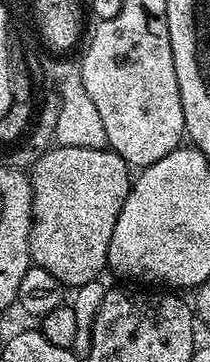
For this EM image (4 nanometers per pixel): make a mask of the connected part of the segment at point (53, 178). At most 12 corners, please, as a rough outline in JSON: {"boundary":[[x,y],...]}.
{"boundary":[[53,146],[28,173],[29,258],[66,289],[106,271],[131,166]]}

